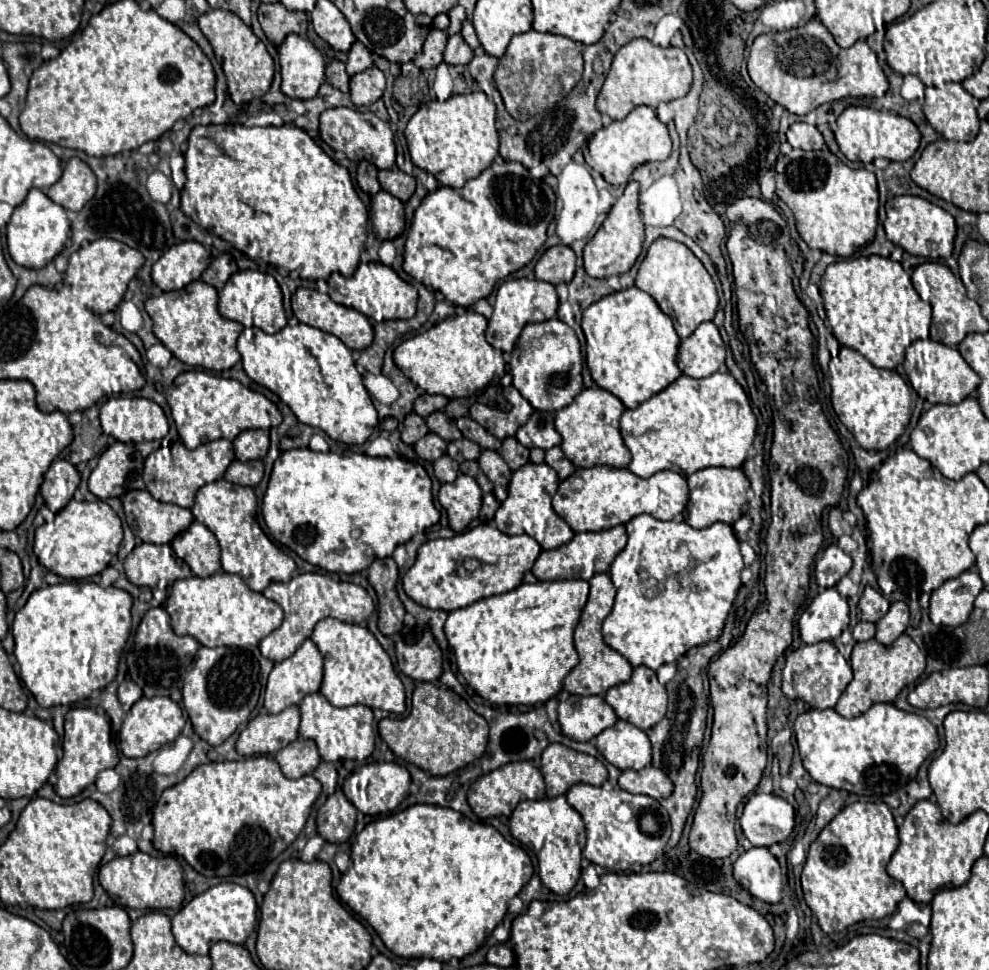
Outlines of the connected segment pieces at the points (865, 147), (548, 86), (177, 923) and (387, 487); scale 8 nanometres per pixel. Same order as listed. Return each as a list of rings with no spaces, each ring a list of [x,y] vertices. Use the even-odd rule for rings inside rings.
[[[850,106],[838,116],[836,142],[848,160],[856,160],[856,162],[872,162],[874,158],[908,160],[918,150],[920,132],[912,120],[892,114],[888,110]]]
[[[536,30],[512,38],[506,54],[500,58],[494,84],[502,94],[506,110],[516,120],[526,120],[556,106],[582,78],[582,44],[566,36],[540,34]]]
[[[224,882],[194,896],[184,908],[180,908],[172,918],[172,934],[178,946],[188,954],[208,954],[210,946],[220,940],[232,944],[244,944],[254,930],[256,910],[258,908],[254,894],[248,888],[240,884]]]
[[[310,448],[286,450],[276,458],[268,490],[262,499],[262,516],[276,542],[288,546],[300,558],[326,572],[346,574],[368,568],[374,558],[392,556],[398,544],[408,542],[414,534],[440,520],[440,512],[432,500],[432,480],[418,462],[402,458],[372,458],[358,452],[344,456],[336,452],[314,452]],[[354,528],[362,530],[360,538],[350,536]]]

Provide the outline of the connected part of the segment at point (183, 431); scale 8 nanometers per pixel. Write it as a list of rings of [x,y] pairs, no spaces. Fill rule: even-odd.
[[[202,370],[182,372],[166,392],[166,400],[176,422],[178,434],[188,448],[226,438],[234,440],[242,430],[262,428],[268,430],[282,422],[282,414],[264,394],[242,386],[238,380],[210,376]]]

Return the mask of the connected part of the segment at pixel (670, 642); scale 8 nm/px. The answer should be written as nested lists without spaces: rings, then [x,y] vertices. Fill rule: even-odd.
[[[650,514],[634,516],[626,524],[626,532],[628,544],[610,566],[610,578],[618,592],[614,608],[602,624],[602,636],[604,642],[620,652],[632,666],[648,666],[652,670],[658,670],[658,666],[662,664],[676,662],[692,646],[708,644],[722,634],[726,616],[740,588],[740,572],[744,568],[740,542],[734,536],[732,526],[724,522],[696,530],[686,522],[662,522],[652,518]],[[650,556],[654,556],[654,568],[646,572],[644,564],[650,564]]]

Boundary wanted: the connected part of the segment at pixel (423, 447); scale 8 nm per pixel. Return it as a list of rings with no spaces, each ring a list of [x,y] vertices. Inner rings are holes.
[[[428,432],[424,438],[420,438],[416,444],[414,444],[414,450],[416,454],[422,458],[422,460],[430,460],[434,462],[436,458],[444,456],[446,454],[446,440],[442,440],[438,434],[434,432]]]

